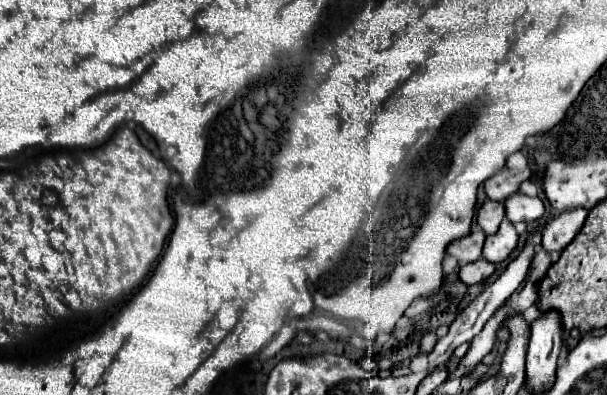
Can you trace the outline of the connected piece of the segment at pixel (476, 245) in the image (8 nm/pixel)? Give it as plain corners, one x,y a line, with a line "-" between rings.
472,228
470,234
454,240
454,244
450,242
450,246
446,248
446,252
448,252
450,256
454,256
460,264
474,262
474,260
478,260
480,254
482,254
484,238
486,238
486,234
482,232
482,228

